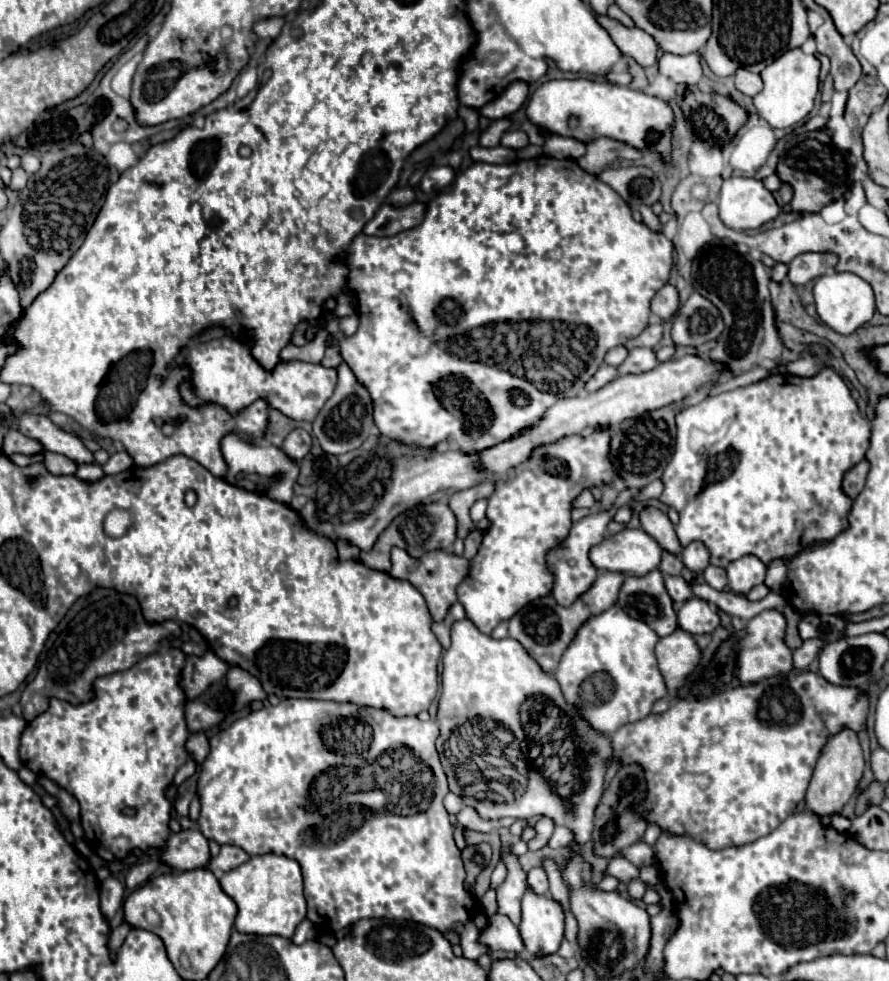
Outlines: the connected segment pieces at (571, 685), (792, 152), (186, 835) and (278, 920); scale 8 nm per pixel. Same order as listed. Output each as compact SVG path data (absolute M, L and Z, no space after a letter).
M617 605L589 619L565 651L555 679L579 715L601 735L611 735L627 723L635 723L651 713L655 701L667 695L667 687L657 669L655 645L659 637L645 621L631 619Z
M823 129L789 135L785 151L779 157L777 175L793 187L793 199L789 203L793 213L819 213L829 203L845 197L853 185L853 165L847 153Z
M197 829L173 833L161 851L161 859L167 867L177 871L205 869L211 861L209 841Z
M267 853L251 857L245 865L223 873L221 889L237 903L235 929L253 935L279 935L291 939L297 925L305 919L303 875L295 859Z

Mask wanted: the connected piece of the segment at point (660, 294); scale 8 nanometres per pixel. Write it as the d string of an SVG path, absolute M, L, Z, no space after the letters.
M669 283L665 287L661 287L651 301L651 309L657 317L661 317L665 321L671 319L679 309L679 291L677 291L677 287L673 287Z

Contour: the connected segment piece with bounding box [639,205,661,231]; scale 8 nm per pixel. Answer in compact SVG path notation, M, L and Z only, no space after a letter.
M639 205L639 211L641 211L641 215L643 215L643 223L645 223L647 227L651 227L651 229L655 229L655 231L661 229L661 223L659 223L657 215L651 211L651 207L647 207L647 205Z

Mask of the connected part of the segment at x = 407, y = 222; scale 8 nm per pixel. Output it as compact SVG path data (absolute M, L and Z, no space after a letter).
M383 203L377 215L365 225L363 233L375 237L391 237L397 235L399 231L411 229L413 225L419 225L423 213L425 205L421 203L411 203L407 207L393 207L389 203Z

